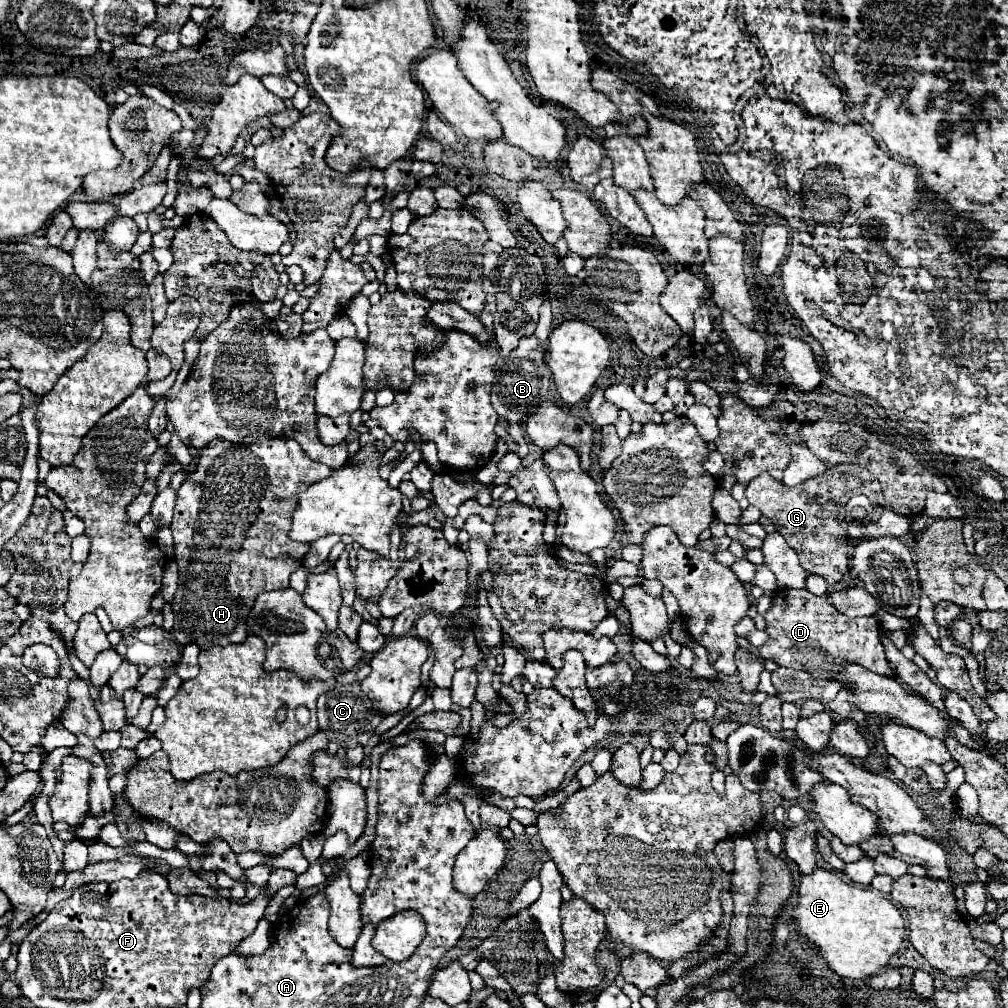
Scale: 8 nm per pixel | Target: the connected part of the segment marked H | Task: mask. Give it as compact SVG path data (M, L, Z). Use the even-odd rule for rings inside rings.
M270 438L250 446L212 442L208 450L198 452L198 470L188 474L180 486L170 524L174 534L174 558L180 570L178 590L172 600L172 634L180 646L198 644L204 650L212 644L226 646L244 642L248 636L244 618L256 596L262 590L288 588L290 574L302 566L302 556L308 550L308 544L288 538L288 514L292 514L296 494L312 486L312 482L328 478L328 474L332 474L332 470L312 462L292 438Z

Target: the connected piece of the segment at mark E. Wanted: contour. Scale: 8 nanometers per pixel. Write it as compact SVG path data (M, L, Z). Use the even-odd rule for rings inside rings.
M814 868L812 874L800 876L798 906L792 912L796 930L818 950L826 966L842 978L868 978L886 966L906 936L906 922L892 904L872 888L846 884L838 874Z

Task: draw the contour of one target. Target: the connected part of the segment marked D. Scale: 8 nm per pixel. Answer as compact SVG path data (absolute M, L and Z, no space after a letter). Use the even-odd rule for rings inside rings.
M778 590L772 596L772 606L770 610L764 614L766 624L768 624L768 642L762 644L758 648L760 656L764 660L772 660L778 666L786 666L792 670L804 670L810 672L816 678L832 678L832 674L836 674L836 670L840 670L840 666L844 666L844 662L854 662L864 666L866 670L872 670L876 674L892 674L892 668L888 666L888 660L884 658L884 648L880 644L880 636L878 636L878 622L874 616L870 618L848 618L844 614L840 614L830 602L828 602L828 594L826 596L814 596L808 590Z

